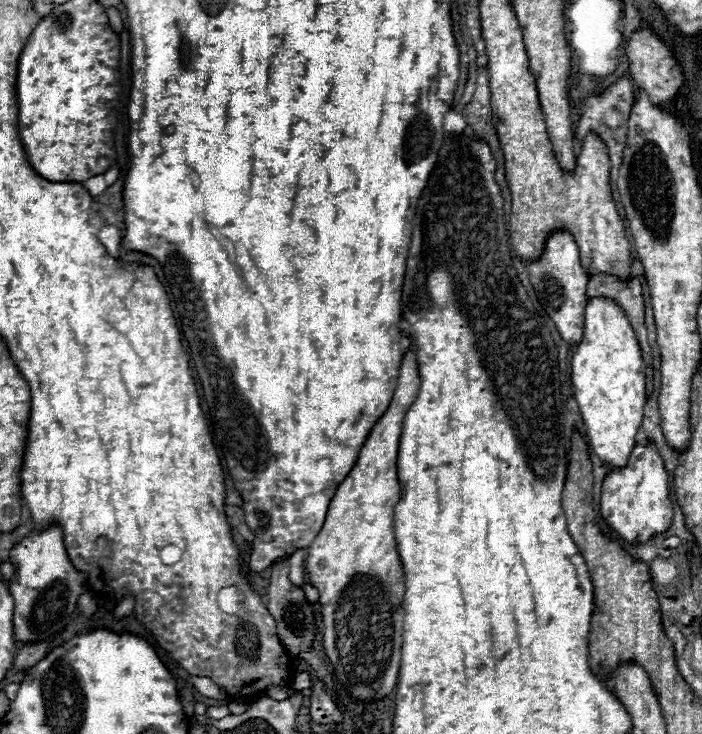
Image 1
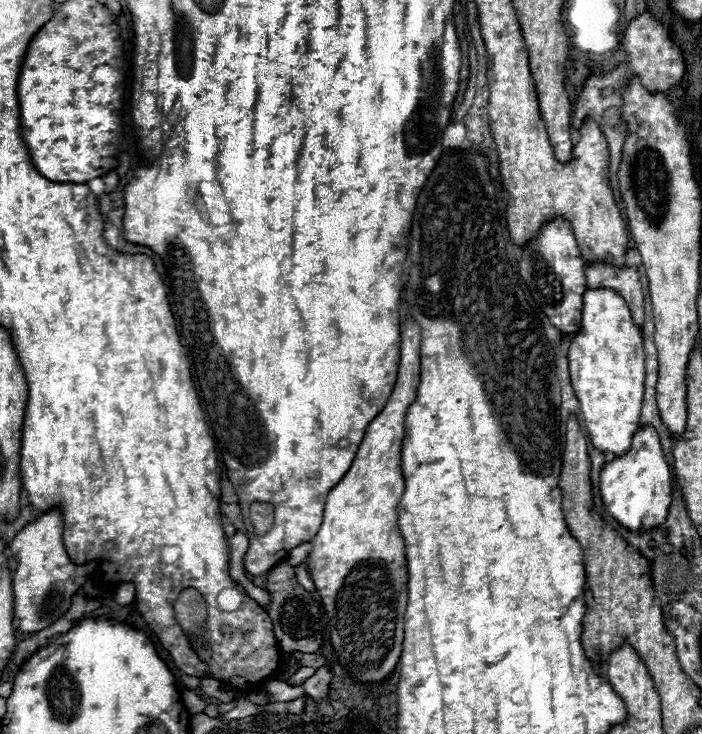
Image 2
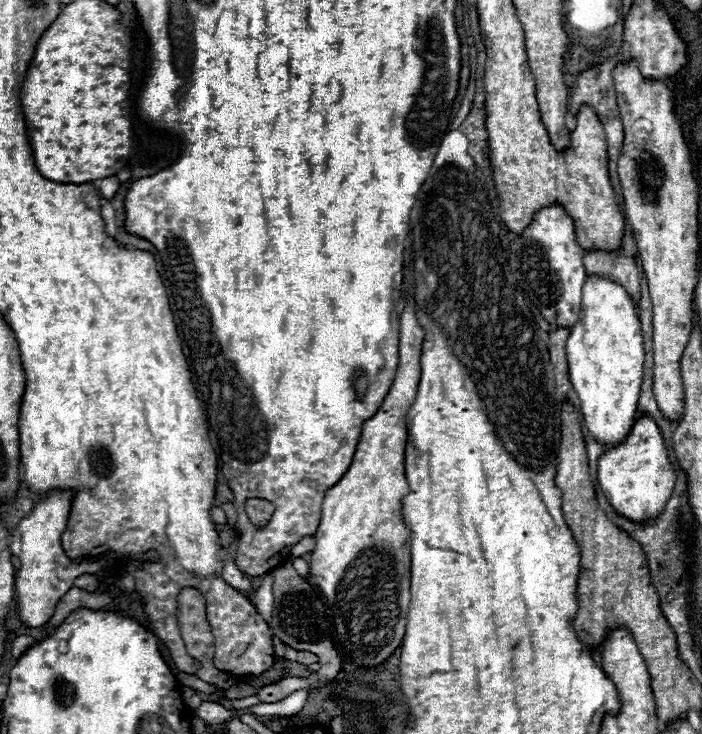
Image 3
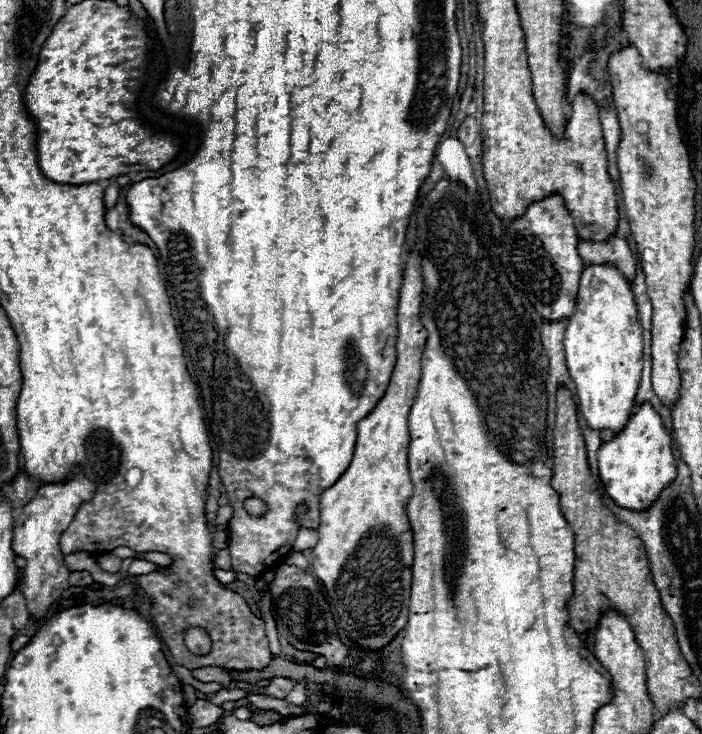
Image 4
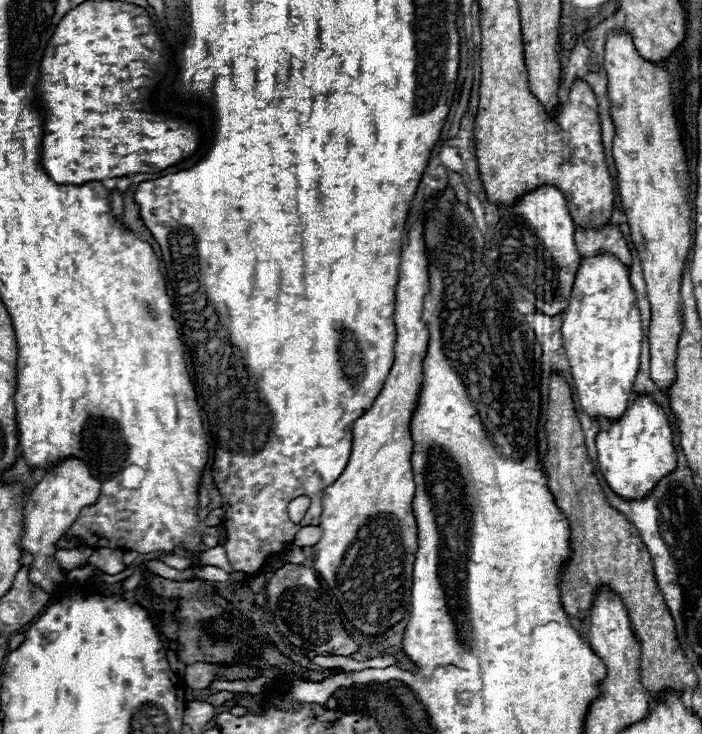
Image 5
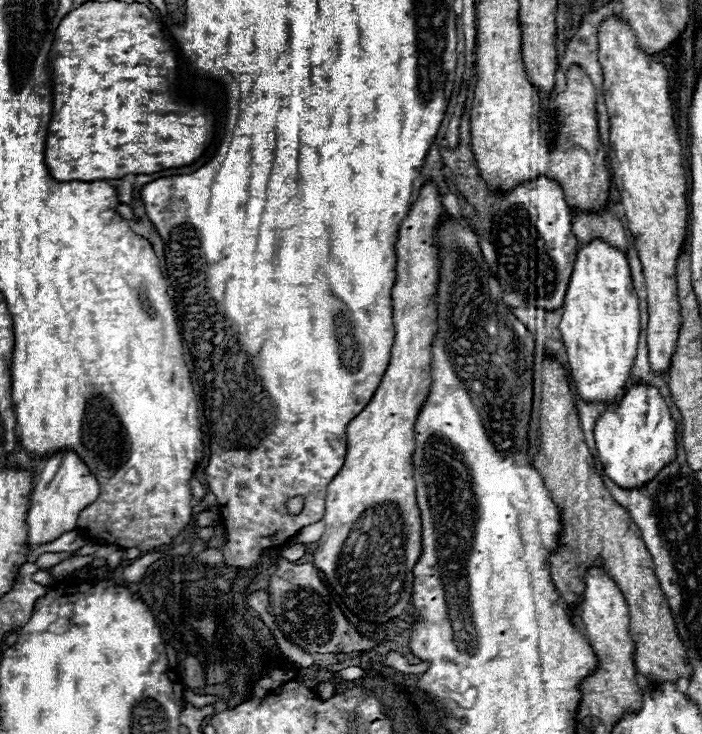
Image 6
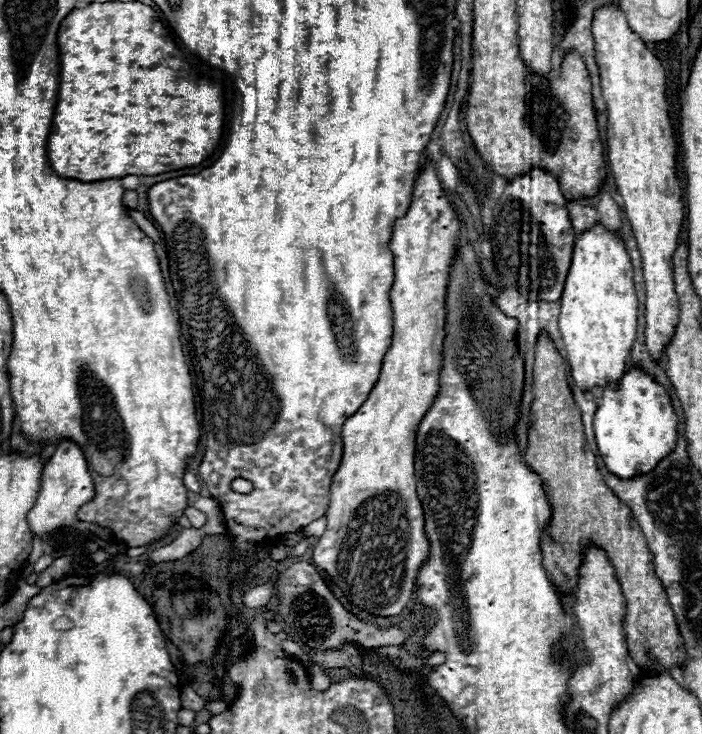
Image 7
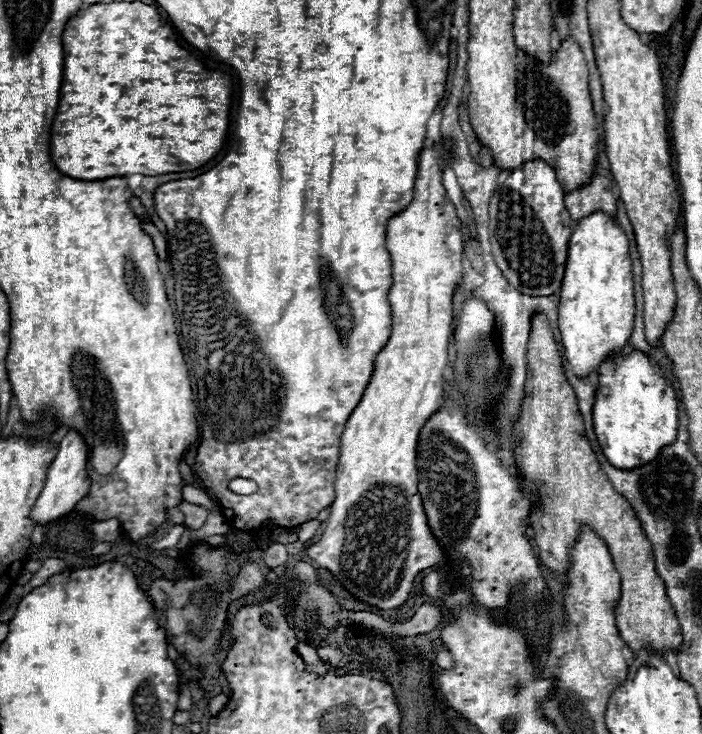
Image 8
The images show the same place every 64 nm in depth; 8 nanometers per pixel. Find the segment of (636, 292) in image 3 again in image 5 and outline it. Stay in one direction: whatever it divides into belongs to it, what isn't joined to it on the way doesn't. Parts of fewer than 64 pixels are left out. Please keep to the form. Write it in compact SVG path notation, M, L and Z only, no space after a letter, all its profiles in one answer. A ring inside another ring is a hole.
M610 224L610 226L602 228L600 232L596 232L592 228L588 228L588 230L576 228L574 238L576 238L580 256L598 256L598 254L608 252L608 254L616 256L630 270L632 254L630 254L630 248L628 248L618 226Z

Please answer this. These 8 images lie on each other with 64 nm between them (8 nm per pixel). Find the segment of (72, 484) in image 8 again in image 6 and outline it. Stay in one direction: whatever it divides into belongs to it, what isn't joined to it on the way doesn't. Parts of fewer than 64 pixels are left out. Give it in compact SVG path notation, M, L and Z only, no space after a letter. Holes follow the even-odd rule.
M62 450L56 456L52 456L42 474L38 476L38 482L32 488L30 494L30 508L26 516L28 524L28 544L30 546L40 546L46 542L56 540L64 532L70 532L76 528L78 514L90 506L100 494L100 484L92 476L90 468L70 450Z

